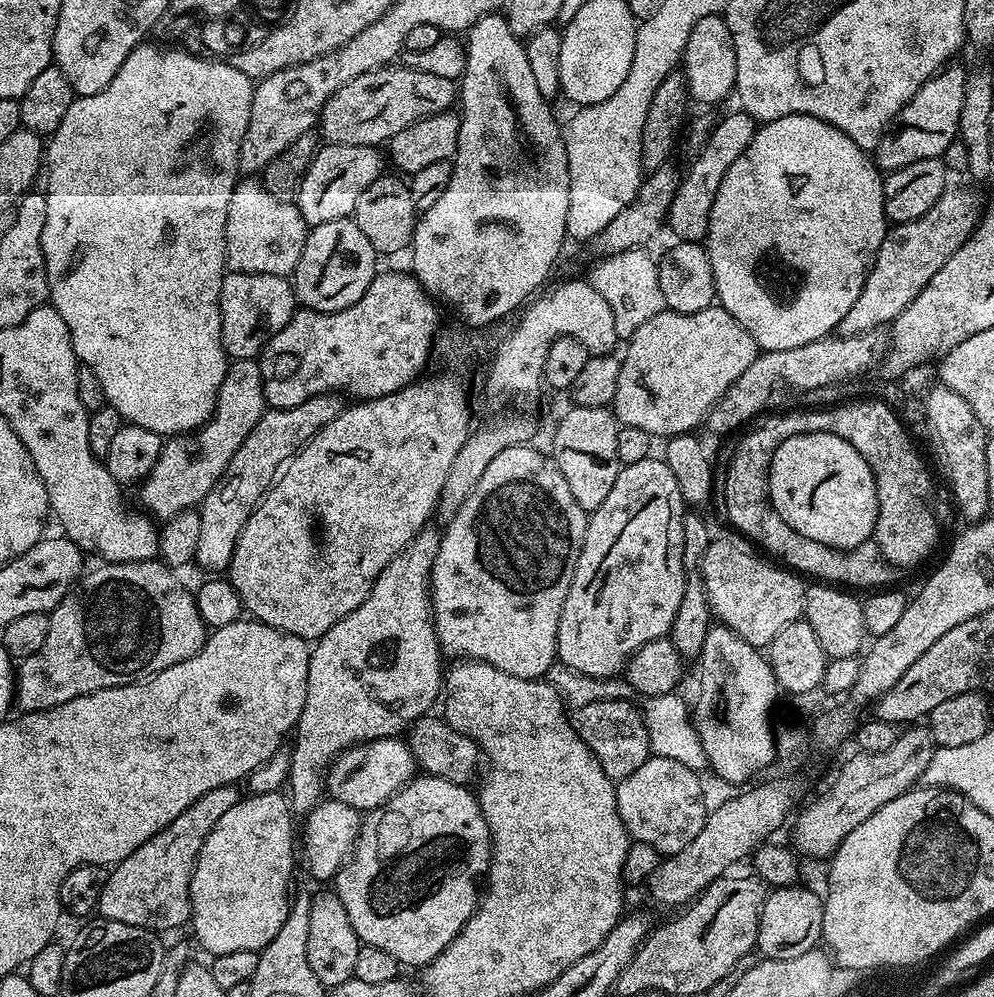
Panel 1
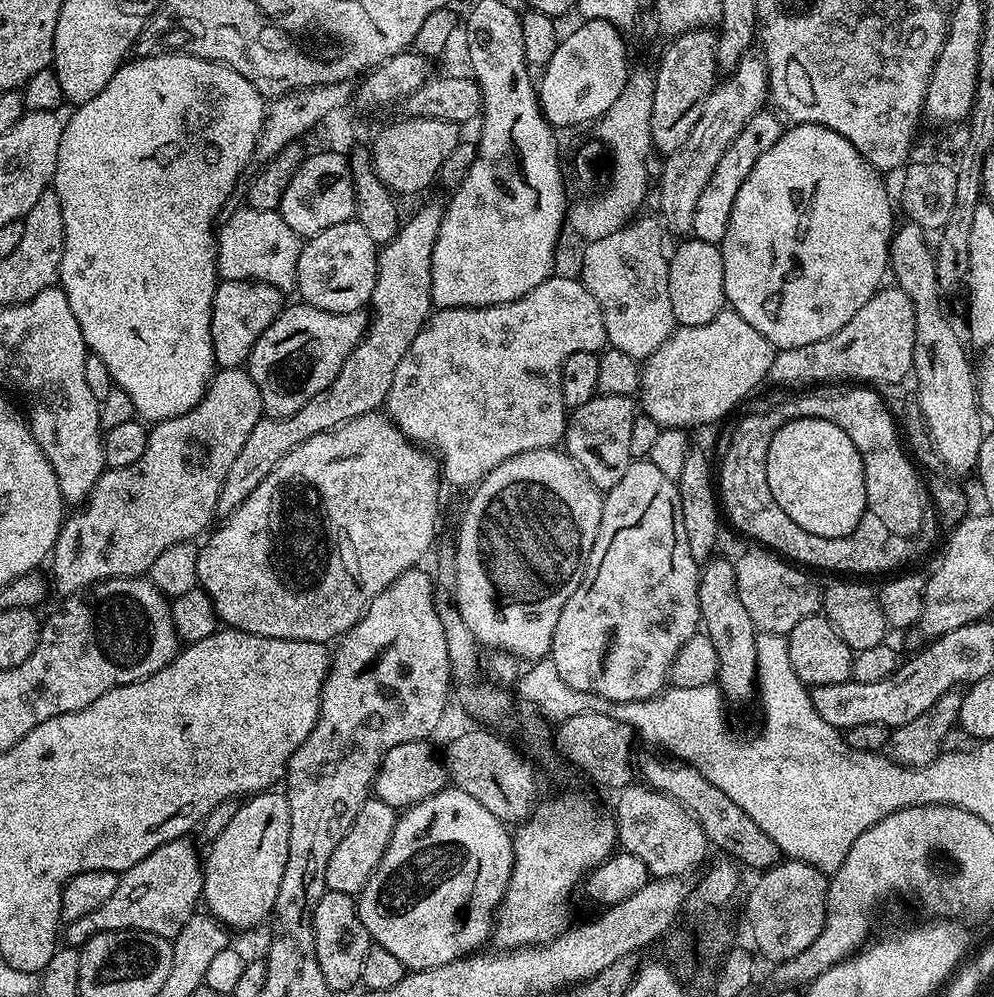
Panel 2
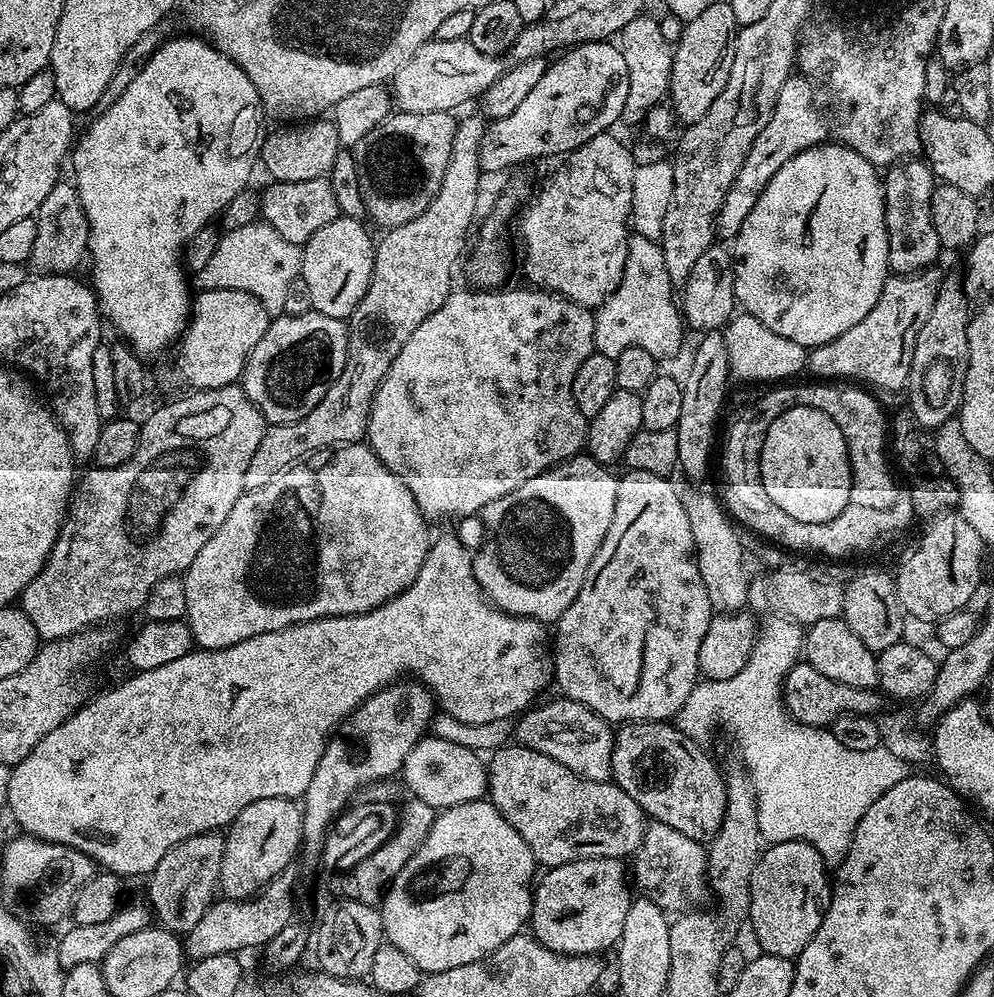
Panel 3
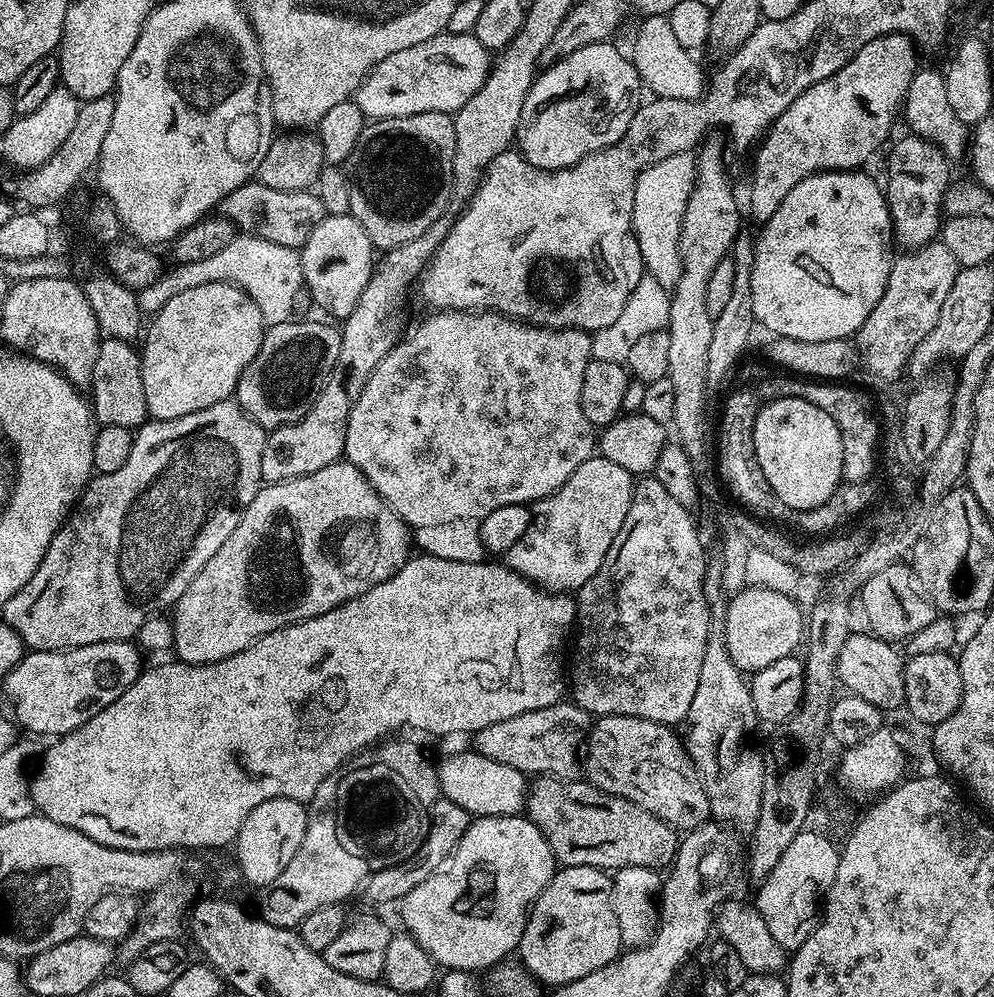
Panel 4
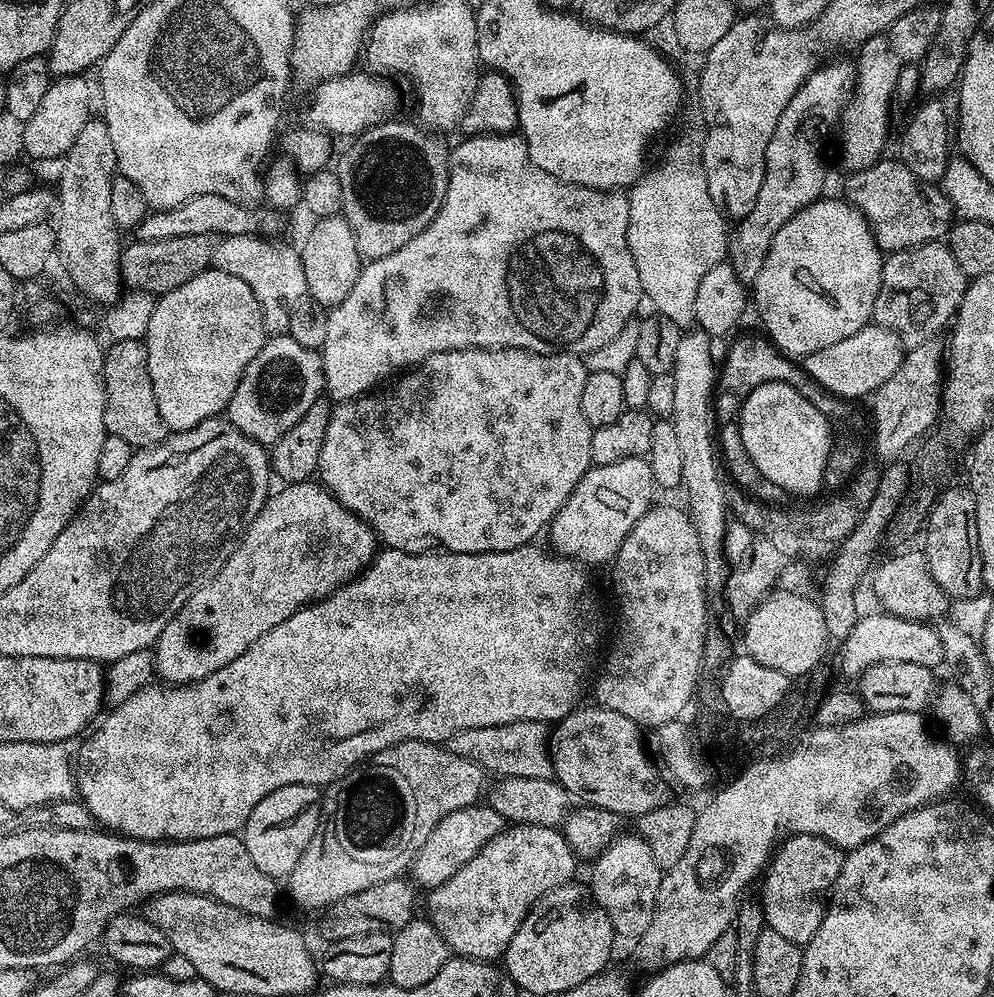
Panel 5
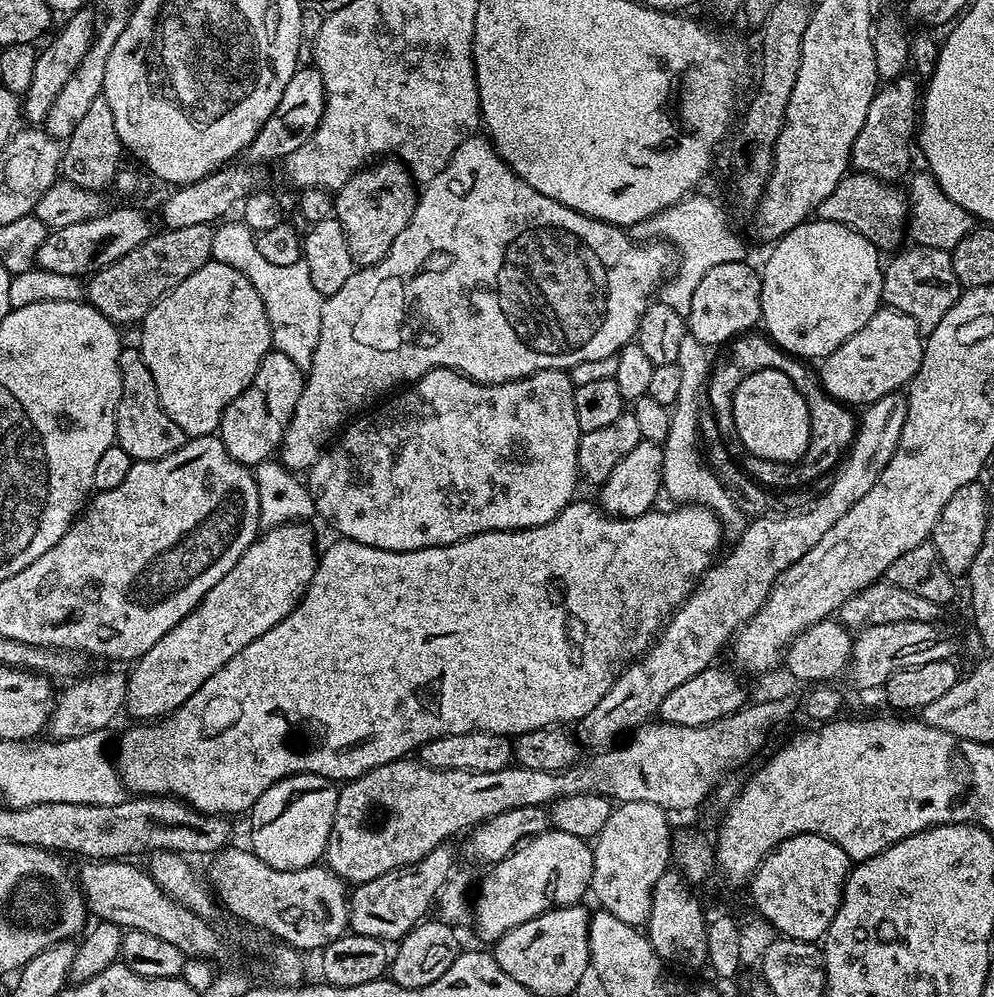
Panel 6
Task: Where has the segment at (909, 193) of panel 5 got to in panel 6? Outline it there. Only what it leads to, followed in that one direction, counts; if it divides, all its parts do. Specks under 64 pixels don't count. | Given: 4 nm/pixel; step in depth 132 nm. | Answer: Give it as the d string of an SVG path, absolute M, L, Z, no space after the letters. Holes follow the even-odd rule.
M853 171L840 179L838 186L834 186L832 193L826 197L826 202L816 207L815 215L821 220L838 222L854 229L881 250L896 250L905 243L903 240L906 240L908 226L908 201L905 193L896 188L899 187L895 183Z

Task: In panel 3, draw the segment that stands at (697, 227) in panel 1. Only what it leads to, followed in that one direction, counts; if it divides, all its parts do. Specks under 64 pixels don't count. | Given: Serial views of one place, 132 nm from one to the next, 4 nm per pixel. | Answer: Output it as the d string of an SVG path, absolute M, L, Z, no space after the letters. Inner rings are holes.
M793 74L782 86L778 94L778 102L774 106L774 114L770 114L770 122L762 126L762 134L754 138L754 146L750 146L750 154L738 170L738 176L726 190L726 198L722 198L722 206L716 215L715 235L724 239L724 242L735 240L738 230L742 230L742 222L746 222L746 214L758 202L758 194L766 190L766 182L794 158L802 150L812 148L815 144L823 144L829 139L830 124L824 121L822 113L816 109L816 100L812 97L813 81L803 74ZM829 132L829 136L828 136Z

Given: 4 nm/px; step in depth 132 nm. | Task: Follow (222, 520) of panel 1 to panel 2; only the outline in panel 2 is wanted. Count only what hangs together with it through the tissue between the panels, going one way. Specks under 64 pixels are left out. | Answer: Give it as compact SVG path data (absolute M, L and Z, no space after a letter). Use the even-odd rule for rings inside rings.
M428 204L420 208L412 217L405 219L400 225L400 233L388 244L379 249L376 262L376 281L370 301L370 319L368 330L360 340L360 345L346 358L342 370L306 406L299 408L289 416L265 415L250 430L250 438L242 445L238 458L230 465L230 474L226 474L226 482L222 482L222 490L218 494L216 516L227 518L232 511L272 473L302 442L314 438L323 432L330 432L340 425L350 422L367 412L375 412L385 407L388 391L394 382L394 370L398 370L398 362L406 354L410 342L424 327L434 305L431 298L431 266L432 251L440 223L444 217L441 205Z

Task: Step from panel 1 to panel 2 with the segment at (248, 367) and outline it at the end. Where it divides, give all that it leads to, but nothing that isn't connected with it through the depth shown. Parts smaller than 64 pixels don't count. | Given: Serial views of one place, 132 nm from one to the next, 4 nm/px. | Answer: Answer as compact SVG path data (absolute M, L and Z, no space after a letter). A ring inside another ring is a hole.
M243 367L220 368L205 388L198 406L181 416L159 421L148 433L142 458L138 458L134 466L105 470L93 486L91 496L76 510L81 512L73 516L71 513L65 519L50 557L50 580L55 591L57 588L63 594L76 594L101 580L144 576L166 546L183 540L195 541L196 535L214 520L222 482L226 482L230 465L238 458L246 438L250 438L250 430L254 430L263 412L260 391L248 371Z

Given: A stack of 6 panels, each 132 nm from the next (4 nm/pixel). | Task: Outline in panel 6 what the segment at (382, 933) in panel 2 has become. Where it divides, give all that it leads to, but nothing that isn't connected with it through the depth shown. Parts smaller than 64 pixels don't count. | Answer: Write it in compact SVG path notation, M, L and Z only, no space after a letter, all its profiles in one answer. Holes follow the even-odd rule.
M549 830L531 836L529 840L519 844L506 858L491 865L476 892L476 905L470 908L470 916L476 919L476 932L484 940L495 942L502 934L522 926L522 922L530 922L530 918L538 918L538 914L550 911L551 908L564 908L568 904L581 903L589 895L592 886L592 871L594 858L592 857L592 844L587 840L578 838L574 834L566 834Z

